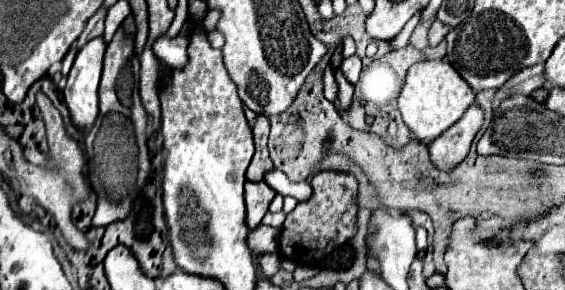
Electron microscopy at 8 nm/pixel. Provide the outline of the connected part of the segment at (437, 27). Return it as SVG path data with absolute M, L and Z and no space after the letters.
M436 19L428 30L428 44L436 46L448 34L448 30L450 30L448 26Z

